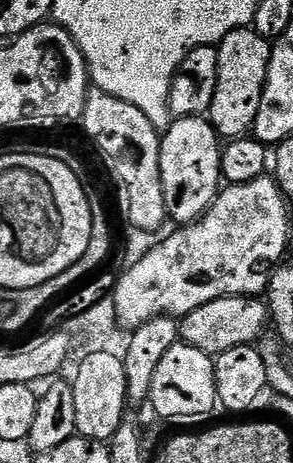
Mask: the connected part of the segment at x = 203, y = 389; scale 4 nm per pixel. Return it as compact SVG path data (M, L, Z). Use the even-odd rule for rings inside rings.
M179 344L168 348L164 352L164 360L156 364L156 376L152 376L152 388L148 399L149 405L154 405L154 410L162 418L198 418L206 414L210 409L215 409L218 400L216 392L216 380L214 379L214 358L211 355L200 352L200 348L192 348L185 344Z

